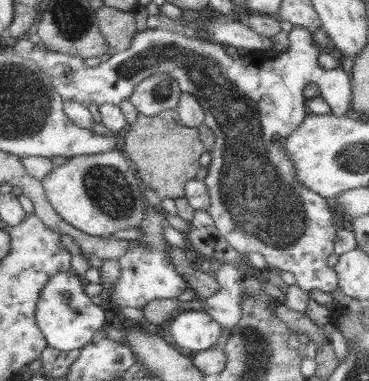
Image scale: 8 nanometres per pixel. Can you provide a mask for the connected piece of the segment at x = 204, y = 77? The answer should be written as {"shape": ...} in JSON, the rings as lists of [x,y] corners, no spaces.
{"shape":[[[294,26],[289,32],[288,40],[289,44],[285,51],[273,53],[273,54],[252,54],[246,52],[238,53],[237,58],[232,58],[231,55],[227,55],[225,53],[225,49],[221,47],[221,45],[217,43],[208,43],[208,41],[202,41],[202,39],[196,39],[196,37],[191,37],[187,35],[185,32],[181,32],[178,30],[159,30],[155,29],[146,29],[141,33],[137,33],[134,38],[134,43],[131,44],[129,49],[123,50],[122,52],[117,51],[117,53],[113,54],[106,62],[100,63],[98,66],[89,67],[83,63],[83,58],[77,55],[71,55],[71,53],[61,53],[56,52],[55,50],[50,50],[42,46],[35,46],[34,49],[30,51],[27,55],[31,61],[35,61],[49,77],[51,77],[51,81],[61,94],[61,97],[64,100],[73,100],[85,104],[89,107],[91,102],[95,102],[95,104],[99,104],[100,106],[103,104],[113,104],[118,106],[121,101],[124,99],[130,99],[132,93],[135,91],[135,87],[137,87],[138,83],[147,79],[147,77],[151,75],[157,75],[157,73],[165,73],[165,75],[169,75],[171,79],[175,79],[177,81],[177,85],[179,85],[180,93],[188,93],[193,95],[199,104],[199,107],[203,110],[204,120],[203,125],[206,125],[211,129],[214,135],[214,142],[211,147],[208,149],[207,160],[206,160],[206,168],[207,175],[203,177],[202,182],[206,184],[206,189],[209,191],[210,196],[210,207],[205,209],[205,211],[211,216],[211,219],[214,221],[213,225],[217,228],[221,237],[229,243],[229,245],[239,253],[239,255],[245,257],[246,254],[251,252],[257,252],[263,255],[263,259],[265,260],[266,265],[271,270],[278,269],[279,271],[289,271],[292,273],[295,278],[295,285],[299,287],[301,290],[309,295],[311,290],[319,290],[325,293],[332,293],[335,289],[337,289],[337,274],[335,274],[335,270],[330,268],[326,264],[327,257],[331,255],[333,251],[333,239],[335,239],[335,233],[337,230],[341,228],[341,225],[336,219],[336,212],[333,207],[330,205],[330,200],[321,197],[317,193],[313,193],[313,191],[305,188],[301,182],[296,179],[296,170],[293,168],[293,164],[291,164],[291,160],[285,156],[285,146],[284,141],[287,139],[287,135],[291,133],[291,131],[295,131],[297,126],[301,121],[303,121],[303,117],[307,115],[307,109],[305,107],[304,97],[301,94],[301,90],[307,83],[313,83],[315,87],[319,90],[319,96],[321,96],[325,103],[329,106],[329,111],[331,114],[341,117],[345,116],[345,111],[349,109],[350,101],[351,101],[351,90],[350,90],[350,82],[341,67],[333,68],[333,69],[323,69],[317,65],[317,56],[319,56],[319,49],[313,45],[311,36],[309,36],[302,28],[298,26]]]}

